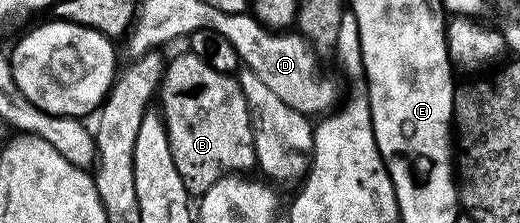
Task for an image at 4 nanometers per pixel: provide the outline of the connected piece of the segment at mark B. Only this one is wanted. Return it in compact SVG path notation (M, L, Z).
M183 52L183 56L167 63L162 74L160 115L166 123L172 162L176 162L176 170L180 170L180 179L191 197L198 198L223 174L249 173L257 156L248 102L237 79L231 73L212 70L193 52Z

